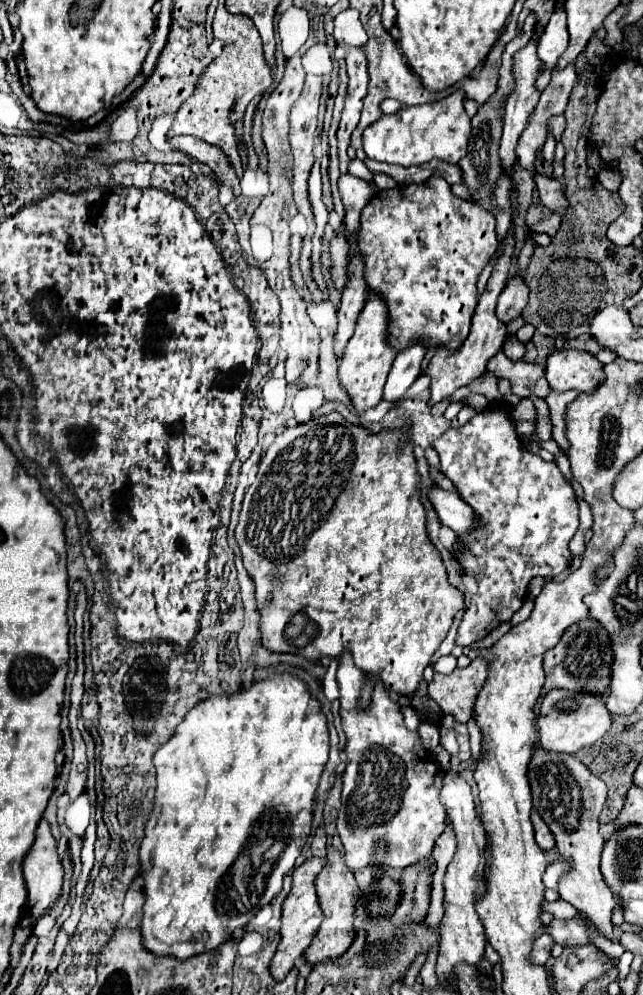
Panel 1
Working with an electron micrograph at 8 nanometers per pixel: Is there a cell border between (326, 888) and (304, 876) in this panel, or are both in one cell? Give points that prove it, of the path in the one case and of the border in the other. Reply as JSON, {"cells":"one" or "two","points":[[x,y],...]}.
{"cells":"two","points":[[319,927],[325,918],[325,912],[319,903],[317,890],[315,889],[315,879],[317,879],[317,875],[321,873],[322,868],[326,865]]}

